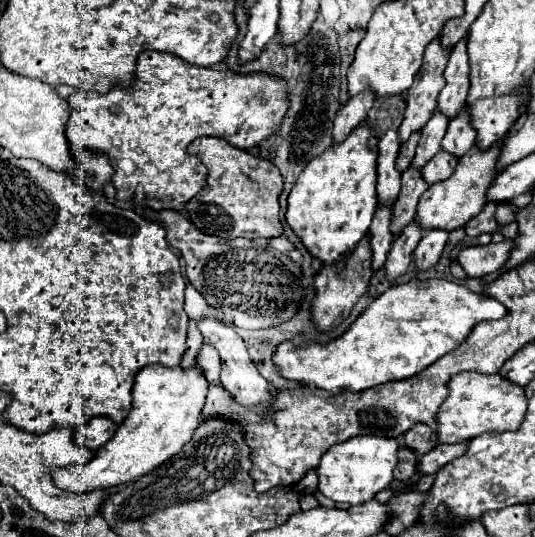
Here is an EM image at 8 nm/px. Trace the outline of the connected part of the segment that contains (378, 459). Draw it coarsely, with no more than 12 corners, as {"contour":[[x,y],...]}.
{"contour":[[355,436],[317,466],[333,502],[363,504],[393,482],[399,440]]}

